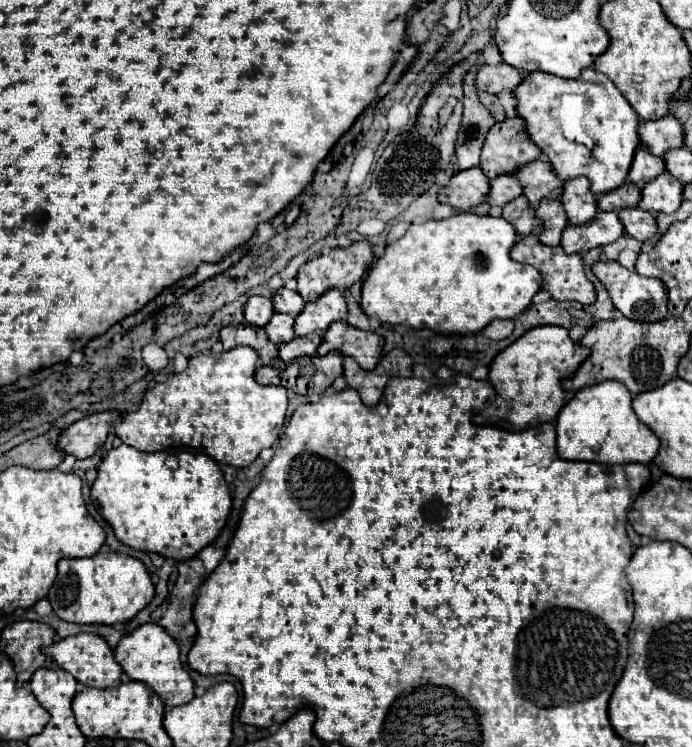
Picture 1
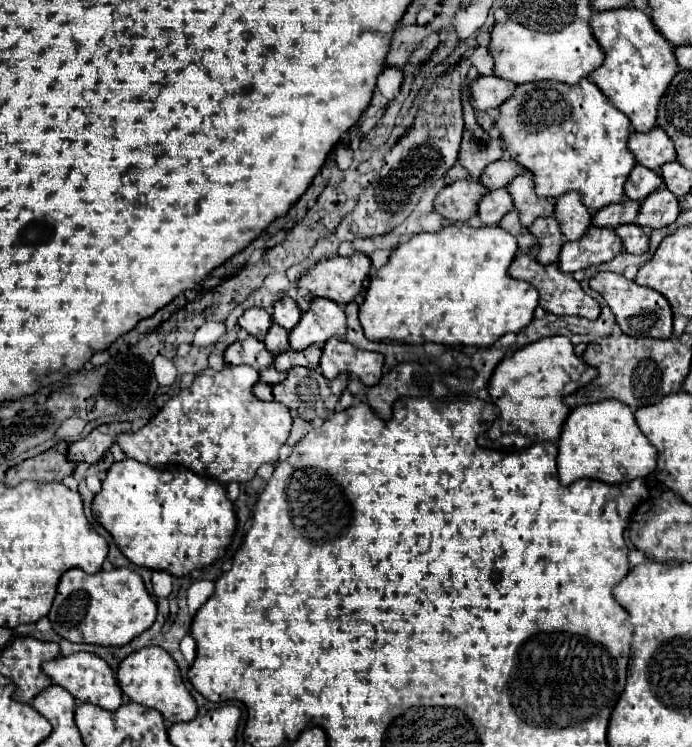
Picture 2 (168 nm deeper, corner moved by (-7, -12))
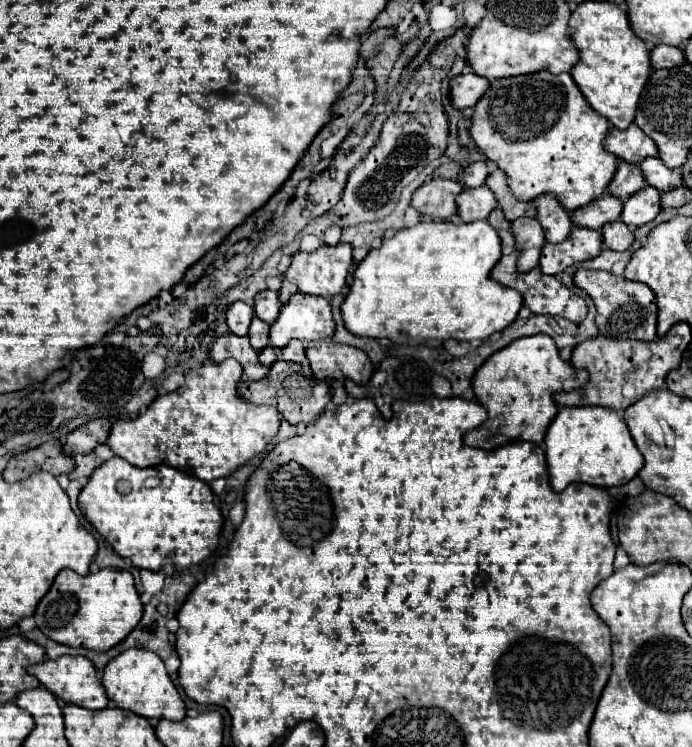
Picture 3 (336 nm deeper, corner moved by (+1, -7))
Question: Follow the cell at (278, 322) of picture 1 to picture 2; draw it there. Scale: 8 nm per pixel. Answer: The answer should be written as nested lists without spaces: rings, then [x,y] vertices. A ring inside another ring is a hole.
[[[273,324],[265,336],[265,346],[269,352],[273,354],[281,354],[281,352],[287,352],[289,350],[289,330],[281,328],[279,324]]]

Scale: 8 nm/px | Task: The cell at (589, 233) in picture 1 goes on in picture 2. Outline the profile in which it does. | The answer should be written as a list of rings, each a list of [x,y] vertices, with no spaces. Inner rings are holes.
[[[591,226],[581,240],[565,242],[559,254],[559,268],[563,272],[577,272],[593,264],[613,260],[623,250],[621,238],[613,228]]]

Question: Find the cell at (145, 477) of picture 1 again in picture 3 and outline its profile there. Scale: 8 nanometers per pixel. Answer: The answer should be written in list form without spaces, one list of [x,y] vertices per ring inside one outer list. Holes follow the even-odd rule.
[[[113,457],[93,471],[89,483],[79,493],[79,509],[119,557],[131,559],[139,569],[165,575],[207,559],[217,547],[223,525],[207,483],[169,465],[137,469],[121,457]],[[119,481],[129,481],[131,491],[119,493]]]

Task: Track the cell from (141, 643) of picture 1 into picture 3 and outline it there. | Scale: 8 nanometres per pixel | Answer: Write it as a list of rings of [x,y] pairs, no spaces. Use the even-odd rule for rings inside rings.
[[[127,649],[115,659],[111,659],[103,671],[101,683],[107,691],[107,697],[119,707],[133,711],[145,719],[169,719],[181,721],[185,717],[185,703],[179,697],[175,685],[171,683],[167,669],[153,651],[147,649]]]

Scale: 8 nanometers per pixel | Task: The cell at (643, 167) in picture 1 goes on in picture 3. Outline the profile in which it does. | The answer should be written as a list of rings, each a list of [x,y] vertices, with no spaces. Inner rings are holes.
[[[621,161],[617,165],[617,171],[615,171],[611,183],[607,185],[607,191],[613,197],[619,197],[621,201],[627,201],[641,187],[645,187],[645,179],[641,175],[641,169],[637,165],[631,165],[631,163]]]

